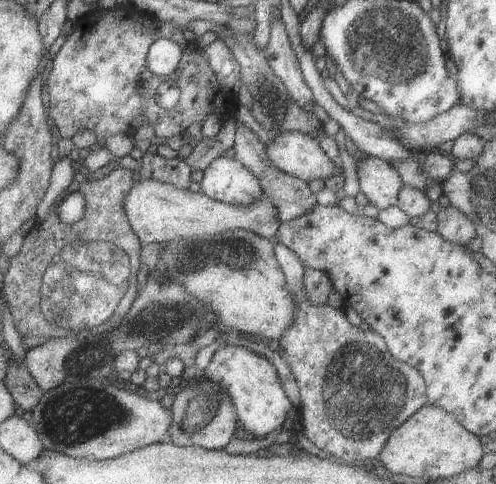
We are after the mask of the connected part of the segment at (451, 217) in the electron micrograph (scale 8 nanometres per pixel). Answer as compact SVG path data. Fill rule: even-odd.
M452 205L441 208L437 217L437 233L444 240L465 246L477 237L476 224L458 208L454 208Z

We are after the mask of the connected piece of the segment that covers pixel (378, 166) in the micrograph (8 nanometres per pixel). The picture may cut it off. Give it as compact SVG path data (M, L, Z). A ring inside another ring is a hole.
M364 154L364 158L357 160L357 163L359 190L366 195L370 204L374 207L377 206L380 211L389 206L398 204L398 196L403 186L403 182L394 166L384 159L366 154Z

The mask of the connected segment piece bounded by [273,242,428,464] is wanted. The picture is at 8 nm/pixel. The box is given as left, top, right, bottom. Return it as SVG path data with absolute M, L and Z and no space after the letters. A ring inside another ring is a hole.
M280 242L274 246L273 251L284 272L286 288L290 290L290 296L294 296L296 302L294 324L290 324L284 336L279 339L282 346L279 354L290 366L300 390L301 403L297 410L300 413L301 432L314 446L348 464L374 458L382 452L394 429L404 424L424 405L428 405L426 382L416 368L391 355L386 341L377 332L352 325L346 313L339 308L328 304L312 304L304 290L306 286L303 282L303 262Z

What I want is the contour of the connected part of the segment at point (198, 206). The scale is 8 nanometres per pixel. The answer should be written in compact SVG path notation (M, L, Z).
M136 177L133 187L125 196L126 216L138 238L145 244L150 242L178 242L210 240L225 231L246 229L270 240L277 236L280 226L276 206L265 196L248 206L232 206L208 198L202 192L164 184L160 180L141 180Z

